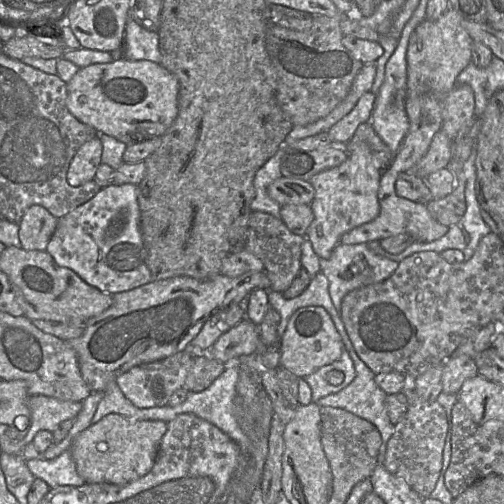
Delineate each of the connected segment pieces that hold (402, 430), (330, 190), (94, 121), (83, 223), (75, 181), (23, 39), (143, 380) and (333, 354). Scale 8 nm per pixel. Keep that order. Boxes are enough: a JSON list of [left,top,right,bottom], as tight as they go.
[[384,384,447,499],[305,141,382,259],[66,59,179,137],[45,185,153,295],[67,135,102,186],[3,35,65,60],[115,351,192,408],[277,306,344,378]]

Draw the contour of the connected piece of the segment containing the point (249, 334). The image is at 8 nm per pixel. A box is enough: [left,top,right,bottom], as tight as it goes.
[208,318,260,365]

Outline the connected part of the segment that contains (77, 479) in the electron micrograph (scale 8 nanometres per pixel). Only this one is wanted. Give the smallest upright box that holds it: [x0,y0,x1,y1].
[26,449,86,488]

